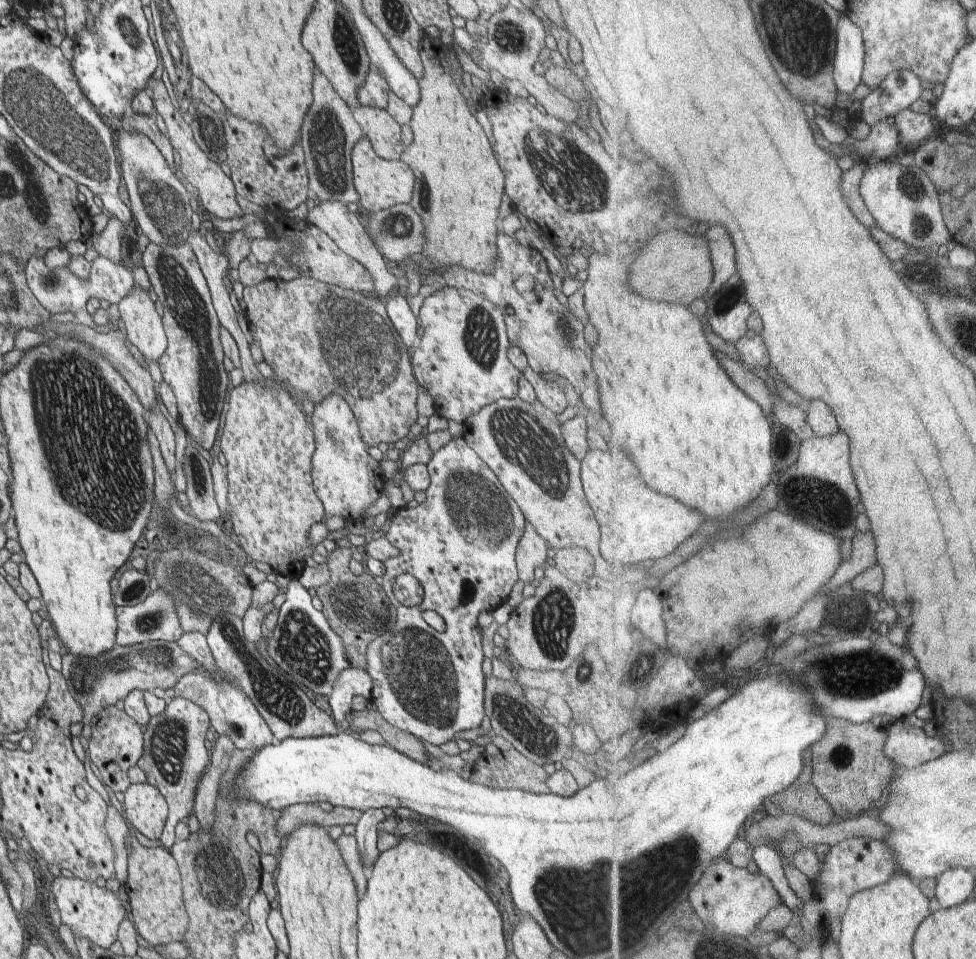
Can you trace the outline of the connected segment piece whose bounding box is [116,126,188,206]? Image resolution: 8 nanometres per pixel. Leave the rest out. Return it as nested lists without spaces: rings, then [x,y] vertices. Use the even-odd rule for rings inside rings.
[[[122,127],[118,128],[118,150],[122,154],[122,160],[126,162],[132,162],[134,166],[140,168],[142,176],[150,182],[162,182],[162,184],[168,184],[170,188],[174,188],[180,198],[182,198],[182,204],[186,206],[188,204],[188,196],[186,196],[186,190],[180,180],[172,174],[174,170],[168,168],[166,160],[162,158],[160,150],[156,148],[156,144],[141,132],[134,130],[132,132],[124,132]]]

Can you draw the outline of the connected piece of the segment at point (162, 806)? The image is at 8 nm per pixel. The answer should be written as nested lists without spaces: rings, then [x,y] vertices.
[[[148,783],[131,784],[124,793],[123,815],[130,821],[130,829],[138,830],[150,840],[160,840],[168,814],[168,803],[164,800],[164,796],[156,790],[156,786]]]

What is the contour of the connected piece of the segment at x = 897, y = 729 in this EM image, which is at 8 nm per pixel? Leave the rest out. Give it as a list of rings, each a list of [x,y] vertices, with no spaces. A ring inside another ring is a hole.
[[[906,717],[897,719],[889,731],[886,754],[900,769],[912,770],[944,756],[940,752],[940,744],[946,746],[946,742],[940,736],[930,736],[924,727],[914,726]]]

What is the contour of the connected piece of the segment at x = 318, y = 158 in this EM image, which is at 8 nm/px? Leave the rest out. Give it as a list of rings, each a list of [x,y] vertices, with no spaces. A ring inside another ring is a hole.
[[[318,69],[314,70],[312,94],[313,101],[299,135],[305,154],[310,193],[317,201],[334,200],[346,205],[349,202],[358,203],[351,156],[354,145],[364,136],[363,130],[354,118],[354,109],[340,98],[340,94],[332,88],[332,82]]]

